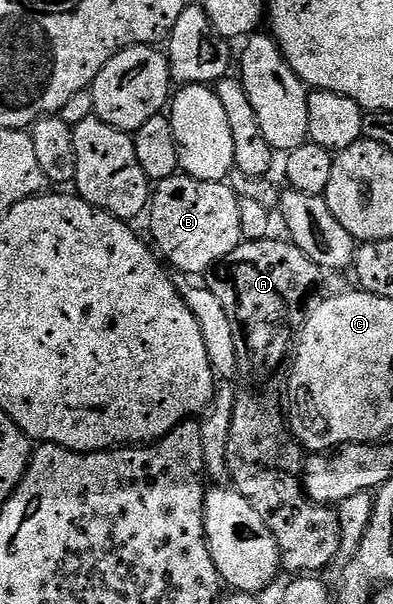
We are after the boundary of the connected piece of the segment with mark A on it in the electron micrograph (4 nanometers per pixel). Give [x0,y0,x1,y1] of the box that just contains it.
[227,239,341,575]

